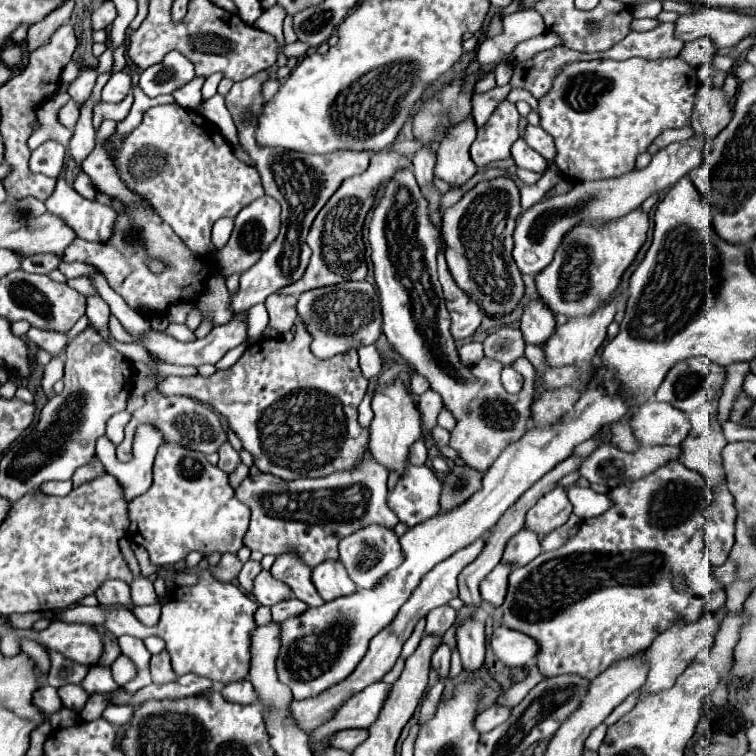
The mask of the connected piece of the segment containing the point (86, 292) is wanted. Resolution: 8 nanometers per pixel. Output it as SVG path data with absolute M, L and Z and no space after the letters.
M75 278L75 280L67 280L67 284L69 284L71 288L75 288L77 292L81 292L83 296L97 296L97 290L95 290L93 282L91 282L91 280L87 280L87 278Z

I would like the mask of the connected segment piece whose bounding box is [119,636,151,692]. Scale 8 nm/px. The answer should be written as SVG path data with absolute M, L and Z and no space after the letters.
M121 636L119 638L119 646L121 646L121 652L131 658L137 666L137 678L129 682L129 686L125 686L129 692L137 692L139 688L151 684L151 676L149 676L149 650L145 648L143 640L137 640L133 636Z

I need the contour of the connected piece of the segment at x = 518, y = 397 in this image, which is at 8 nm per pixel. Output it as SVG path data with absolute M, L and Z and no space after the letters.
M525 356L517 358L511 364L511 368L523 376L523 388L519 394L509 394L501 386L501 370L503 370L501 362L497 362L493 358L483 358L471 366L473 376L481 380L481 390L479 390L477 398L471 402L467 416L463 416L451 432L449 446L457 450L459 458L465 460L465 464L479 468L481 472L485 472L497 460L497 456L503 448L507 448L511 442L519 440L519 436L523 436L523 432L527 430L527 418L531 414L531 402L533 402L535 368Z

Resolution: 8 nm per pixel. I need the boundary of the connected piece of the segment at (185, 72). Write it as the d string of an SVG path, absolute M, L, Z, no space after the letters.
M171 50L165 54L165 58L159 64L143 70L139 86L147 96L155 98L161 94L173 94L193 78L195 78L195 70L191 60L177 50Z

